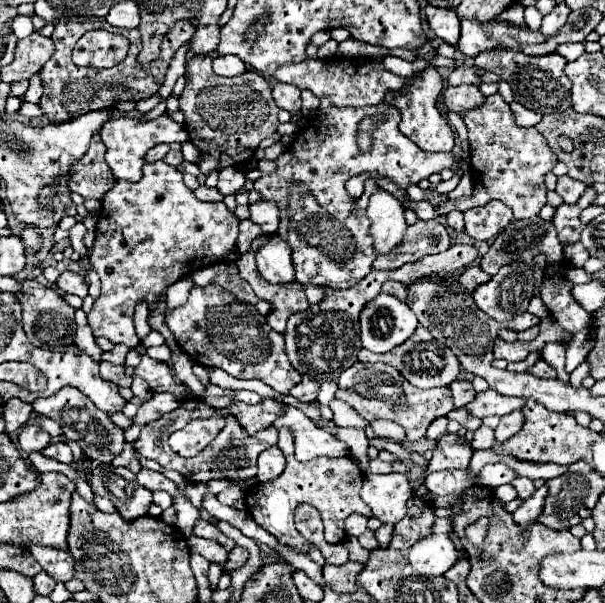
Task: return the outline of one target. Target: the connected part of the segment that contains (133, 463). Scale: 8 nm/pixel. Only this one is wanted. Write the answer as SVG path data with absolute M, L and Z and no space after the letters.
M128 442L124 444L122 454L120 454L118 458L114 458L114 466L116 466L116 468L118 468L118 466L124 466L124 468L128 468L128 470L134 472L134 474L138 474L138 472L142 470L142 466L140 466L136 454L134 454L133 444L128 444Z

